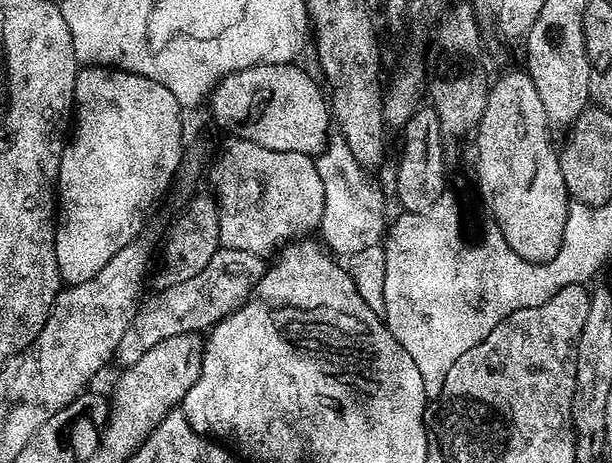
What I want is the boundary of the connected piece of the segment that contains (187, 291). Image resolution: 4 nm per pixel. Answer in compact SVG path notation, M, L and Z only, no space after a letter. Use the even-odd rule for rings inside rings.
M219 246L218 252L212 257L212 261L208 261L208 265L204 265L204 269L196 277L184 281L180 285L159 290L159 295L151 301L150 307L146 307L147 305L139 306L132 325L128 325L128 333L124 333L124 337L120 337L120 345L116 352L116 363L119 363L119 368L127 369L136 365L140 361L140 357L144 357L144 353L148 353L148 349L160 345L160 341L164 341L168 337L183 335L189 331L200 333L205 329L213 328L214 324L220 322L221 319L227 319L233 311L238 310L249 301L251 295L261 284L262 278L266 276L267 270L268 263L263 256L244 253L240 249L228 249Z

